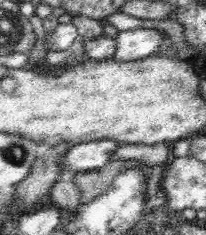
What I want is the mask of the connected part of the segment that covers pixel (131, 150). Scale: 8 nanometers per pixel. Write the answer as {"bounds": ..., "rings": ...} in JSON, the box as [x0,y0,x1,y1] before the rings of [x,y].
{"bounds":[110,142,169,167],"rings":[[[166,142],[153,145],[119,144],[110,155],[111,160],[142,161],[147,167],[161,166],[167,161],[169,147]]]}

